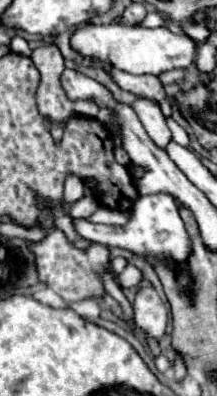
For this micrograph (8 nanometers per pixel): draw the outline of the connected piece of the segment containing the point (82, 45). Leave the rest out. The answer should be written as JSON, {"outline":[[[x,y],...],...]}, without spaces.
{"outline":[[[123,23],[111,25],[81,25],[71,35],[71,49],[83,57],[89,57],[97,63],[111,65],[115,69],[127,73],[153,73],[159,75],[169,69],[187,69],[195,57],[195,41],[189,37],[173,35],[165,27],[145,29],[145,27],[129,27]]]}

